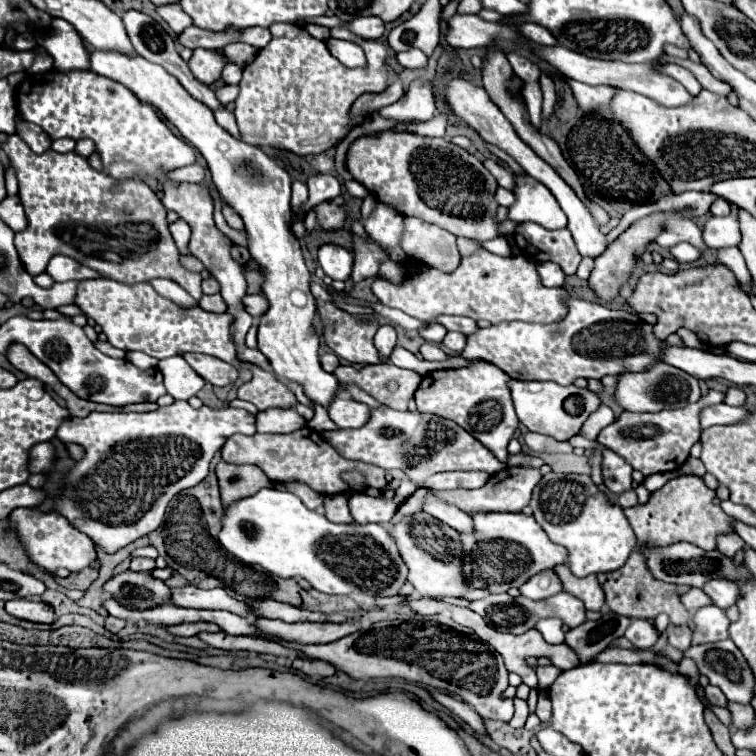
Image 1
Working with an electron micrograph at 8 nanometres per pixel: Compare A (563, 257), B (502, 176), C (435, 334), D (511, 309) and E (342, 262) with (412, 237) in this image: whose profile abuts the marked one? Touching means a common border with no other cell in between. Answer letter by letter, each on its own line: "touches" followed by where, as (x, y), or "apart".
A: apart
B: apart
C: apart
D: touches (439, 269)
E: apart

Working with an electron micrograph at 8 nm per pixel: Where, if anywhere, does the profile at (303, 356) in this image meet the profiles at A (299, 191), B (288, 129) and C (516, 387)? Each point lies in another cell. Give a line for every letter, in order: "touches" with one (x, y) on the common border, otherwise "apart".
A: touches (290, 198)
B: touches (249, 143)
C: apart

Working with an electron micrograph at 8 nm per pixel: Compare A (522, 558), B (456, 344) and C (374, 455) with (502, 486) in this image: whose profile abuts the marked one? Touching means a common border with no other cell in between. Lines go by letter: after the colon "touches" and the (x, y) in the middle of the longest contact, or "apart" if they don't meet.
A: touches (495, 511)
B: apart
C: touches (498, 470)

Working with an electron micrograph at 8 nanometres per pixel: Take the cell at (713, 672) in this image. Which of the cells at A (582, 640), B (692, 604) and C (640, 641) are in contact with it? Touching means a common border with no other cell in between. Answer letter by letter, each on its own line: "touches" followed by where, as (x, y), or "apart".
A: apart
B: apart
C: apart

